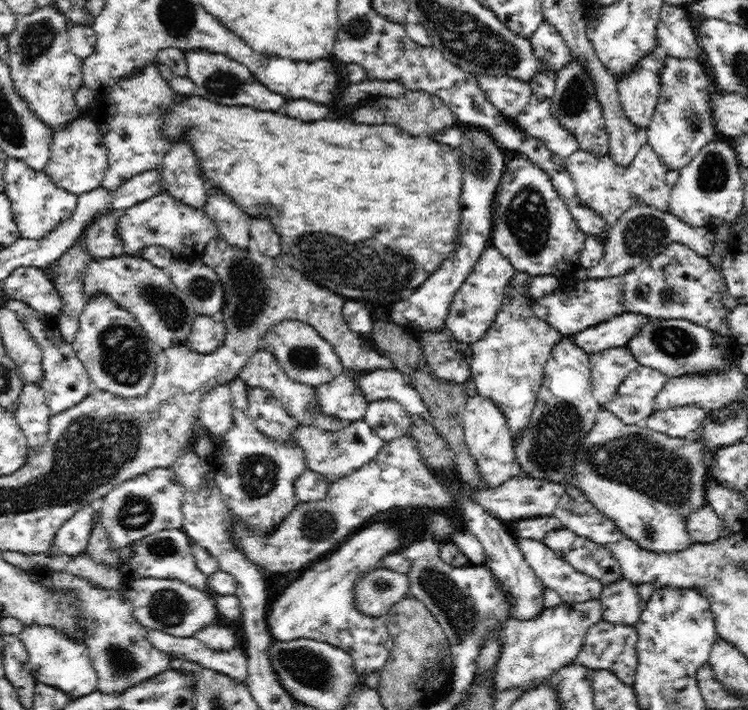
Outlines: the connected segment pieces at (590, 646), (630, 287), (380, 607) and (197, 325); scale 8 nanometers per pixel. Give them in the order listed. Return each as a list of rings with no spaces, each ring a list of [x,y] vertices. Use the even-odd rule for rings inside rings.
[[[603,620],[586,630],[582,648],[573,662],[577,665],[587,666],[592,672],[596,670],[612,671],[626,684],[633,684],[638,666],[636,645],[637,632],[633,626],[612,625]]]
[[[674,243],[651,260],[638,264],[622,277],[624,308],[632,314],[649,315],[651,320],[682,319],[709,328],[720,336],[730,336],[726,323],[729,309],[722,303],[725,280],[710,265],[708,258],[699,256],[688,245]]]
[[[382,566],[362,574],[354,588],[356,607],[362,614],[378,618],[402,600],[409,589],[408,575]]]
[[[198,315],[193,320],[186,347],[199,353],[214,352],[222,346],[226,336],[223,322],[215,316]]]

